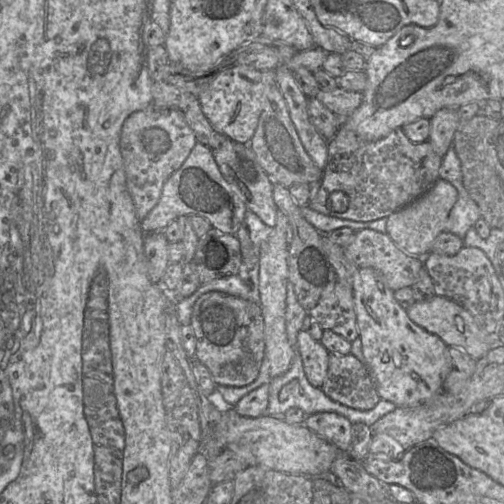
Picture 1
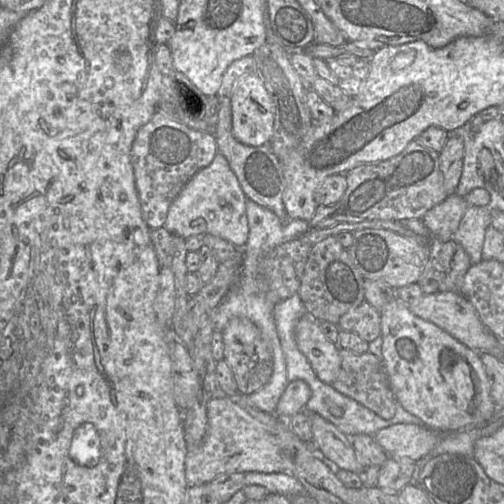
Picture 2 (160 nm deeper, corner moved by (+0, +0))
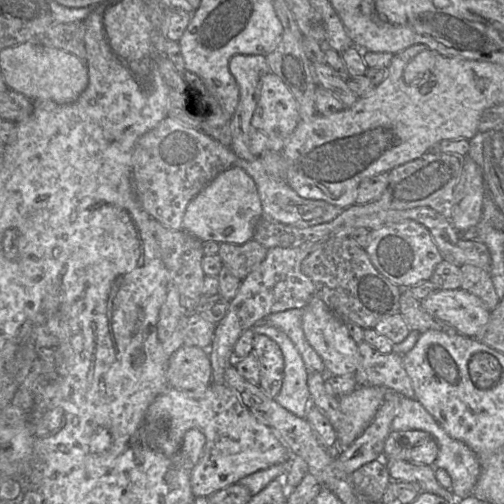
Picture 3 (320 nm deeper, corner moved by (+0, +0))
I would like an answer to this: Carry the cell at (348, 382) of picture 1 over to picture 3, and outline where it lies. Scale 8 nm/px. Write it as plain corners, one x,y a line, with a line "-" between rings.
366,342
358,344
358,351
359,363
353,375
360,387
384,387
402,396
414,397
412,381
399,354
381,353

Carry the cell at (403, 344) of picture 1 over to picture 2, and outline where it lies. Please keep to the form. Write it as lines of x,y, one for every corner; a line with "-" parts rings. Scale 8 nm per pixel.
399,299
385,305
380,310
380,315
381,359
399,405
418,417
425,426
439,432
467,429
484,424
493,418
496,404
491,397
488,374
480,353
465,346
442,328
418,317

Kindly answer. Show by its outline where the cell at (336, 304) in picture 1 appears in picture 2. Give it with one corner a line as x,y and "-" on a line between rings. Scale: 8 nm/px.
365,301
341,316
337,326
340,330
354,332
363,340
371,342
381,335
380,311

